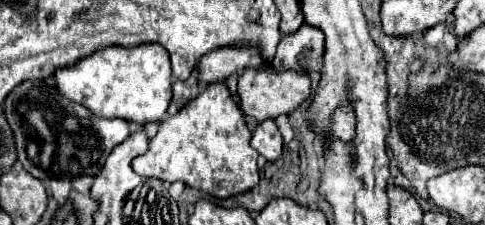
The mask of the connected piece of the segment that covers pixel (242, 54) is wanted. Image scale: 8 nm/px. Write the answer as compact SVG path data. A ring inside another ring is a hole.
M243 46L243 50L213 50L207 58L199 62L199 84L225 82L231 74L239 74L245 68L259 68L263 62L259 60L259 50L251 50L251 46Z

